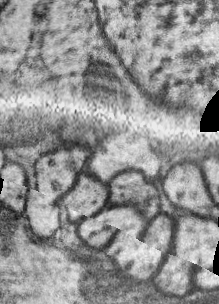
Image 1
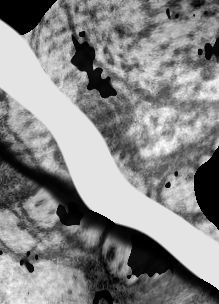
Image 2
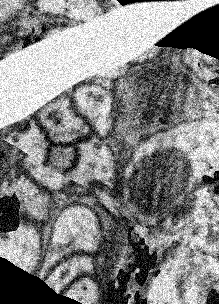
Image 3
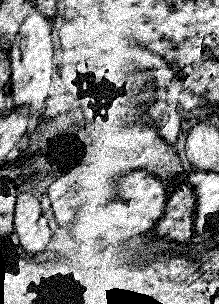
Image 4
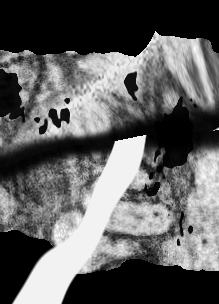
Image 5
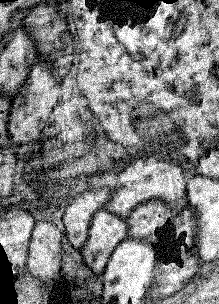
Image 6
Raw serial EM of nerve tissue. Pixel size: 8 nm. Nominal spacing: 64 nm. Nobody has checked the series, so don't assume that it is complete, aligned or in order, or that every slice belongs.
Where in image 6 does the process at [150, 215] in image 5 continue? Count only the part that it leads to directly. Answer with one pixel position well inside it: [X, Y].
[44, 257]

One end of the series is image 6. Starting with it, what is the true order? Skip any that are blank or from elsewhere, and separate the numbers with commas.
6, 4, 1, 2, 3, 5

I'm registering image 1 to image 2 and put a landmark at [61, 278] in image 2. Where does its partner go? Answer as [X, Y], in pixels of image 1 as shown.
[66, 264]

